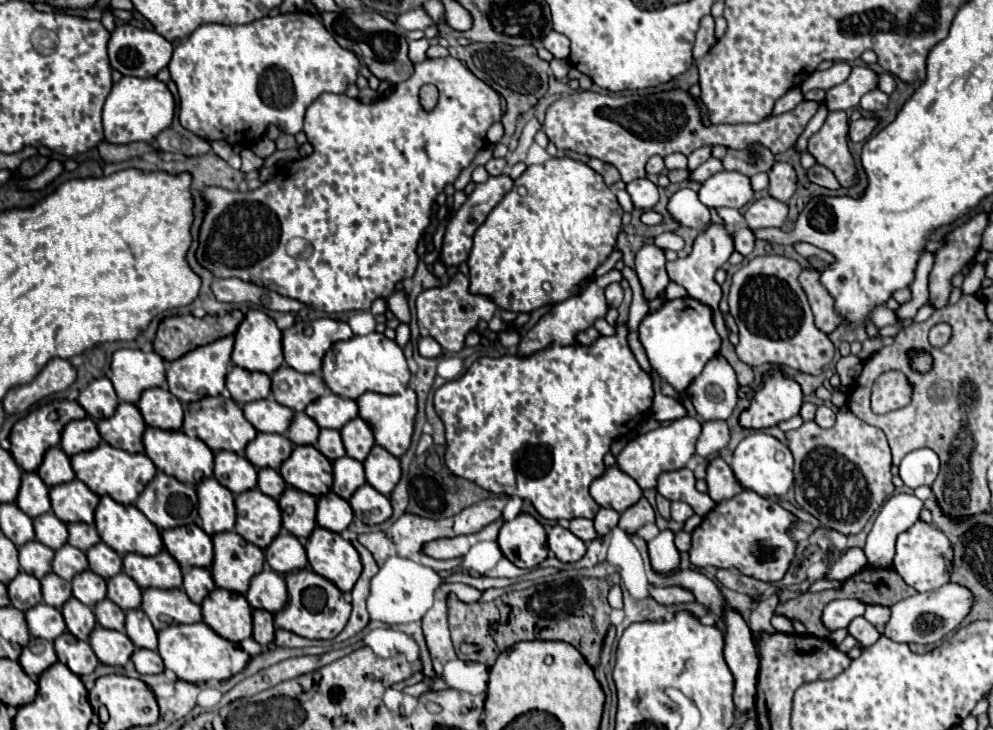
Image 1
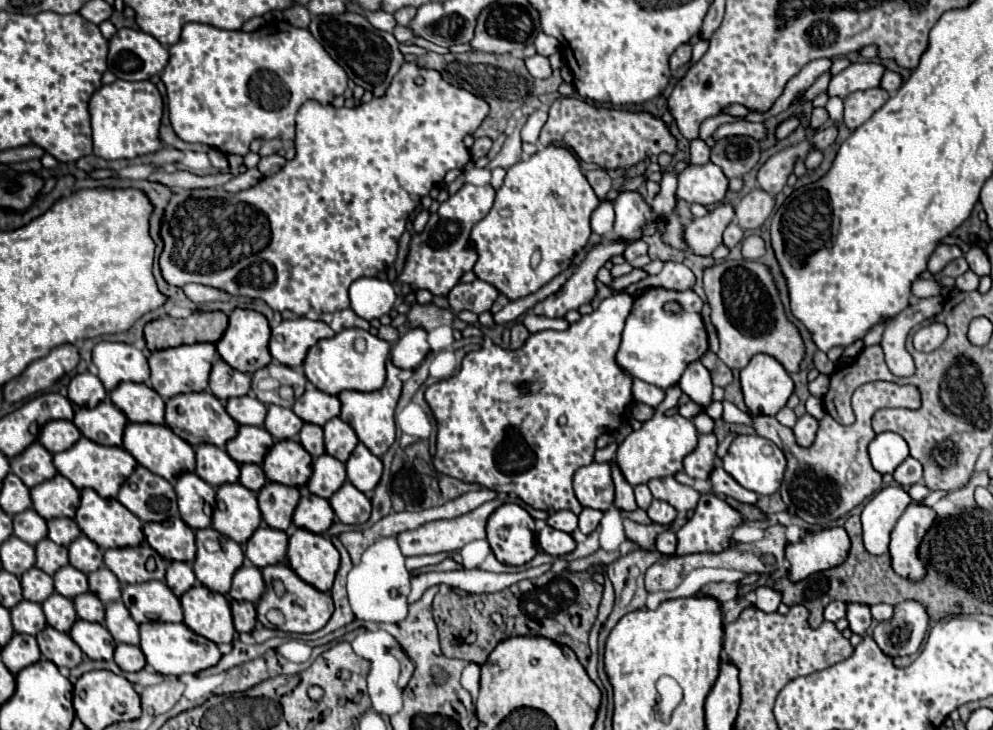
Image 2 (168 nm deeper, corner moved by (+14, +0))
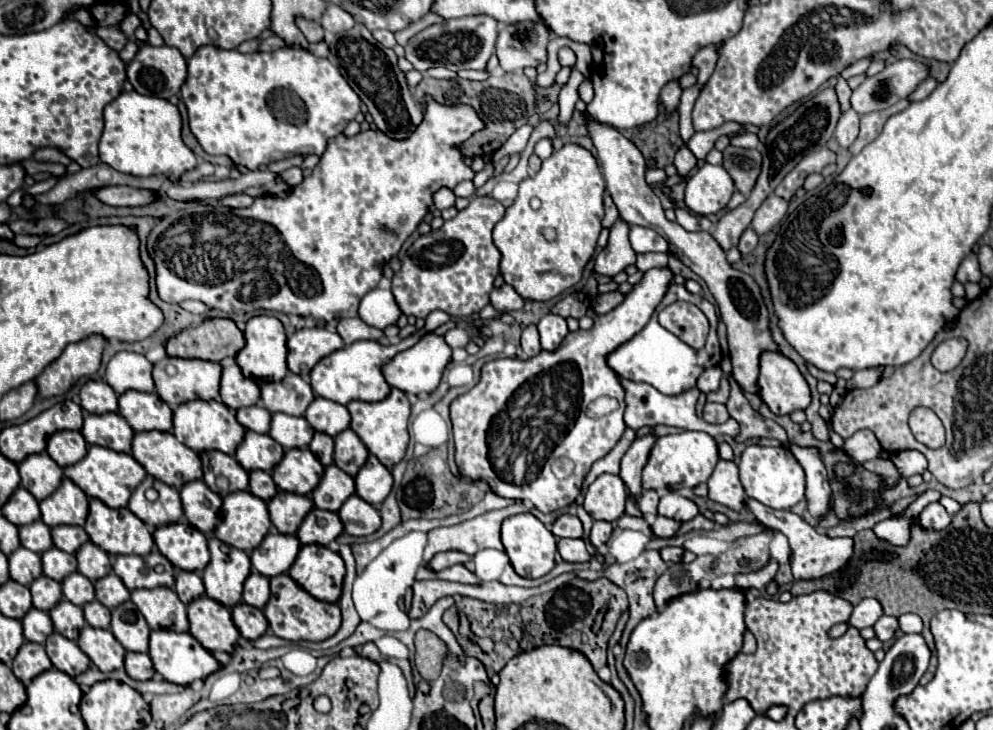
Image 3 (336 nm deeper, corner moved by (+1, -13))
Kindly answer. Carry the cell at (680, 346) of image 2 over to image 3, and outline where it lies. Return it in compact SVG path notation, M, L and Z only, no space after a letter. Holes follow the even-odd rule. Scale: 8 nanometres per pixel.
M671 285L669 291L665 293L663 301L659 303L659 307L655 309L655 315L651 317L651 321L637 333L633 335L627 343L619 345L615 351L611 351L611 355L607 355L607 365L621 377L625 379L631 379L631 381L643 381L643 383L649 383L653 385L657 391L665 393L665 395L679 395L683 393L685 389L691 389L695 387L695 381L697 377L709 369L709 367L715 367L721 363L721 347L719 347L719 339L717 336L717 326L719 323L719 317L716 312L715 306L711 305L707 299L703 299L701 295L695 295L695 293L689 293L685 289L685 285ZM675 301L689 301L693 305L697 305L705 317L709 319L711 323L711 331L709 331L709 337L707 337L707 343L703 349L693 349L689 345L685 345L679 337L675 337L673 333L669 333L667 329L663 329L657 321L657 313L661 309L665 309L667 305L675 303Z

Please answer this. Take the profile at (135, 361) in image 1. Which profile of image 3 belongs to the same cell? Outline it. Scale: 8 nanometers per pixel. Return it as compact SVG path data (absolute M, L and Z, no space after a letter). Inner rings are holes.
M119 351L107 363L105 381L111 385L111 389L117 395L129 389L153 391L155 385L151 379L151 367L153 365L143 355L131 353L131 351Z

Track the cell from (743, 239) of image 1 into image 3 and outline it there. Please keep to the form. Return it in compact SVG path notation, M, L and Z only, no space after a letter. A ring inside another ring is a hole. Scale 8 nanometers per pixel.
M747 227L747 229L743 231L743 235L741 235L741 239L739 239L737 249L739 249L743 255L747 255L747 253L751 253L751 251L755 249L755 245L757 245L757 235L755 235L755 231L753 231L751 227Z

